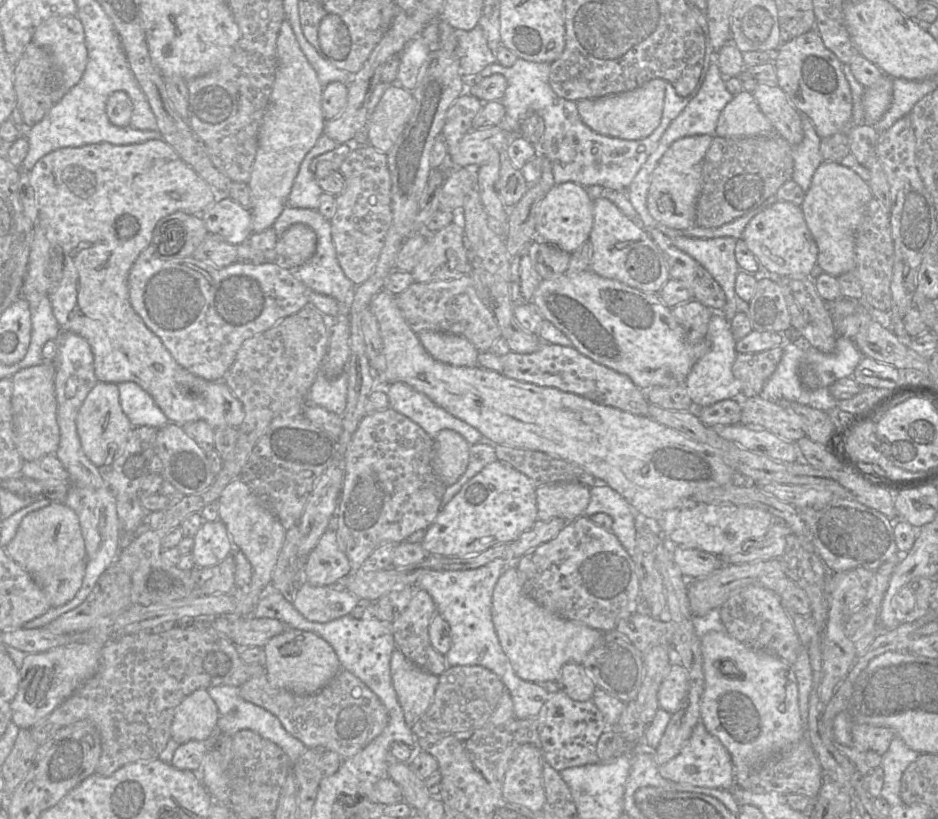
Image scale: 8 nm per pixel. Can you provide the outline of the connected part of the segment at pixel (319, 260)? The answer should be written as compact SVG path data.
M285 207L279 217L274 222L272 229L281 236L282 233L291 225L303 223L310 226L317 235L316 252L302 266L295 268L294 273L311 291L322 295L327 295L335 298L345 306L345 314L349 314L350 307L354 301L354 283L347 278L342 270L336 255L336 249L331 236L331 223L318 210Z

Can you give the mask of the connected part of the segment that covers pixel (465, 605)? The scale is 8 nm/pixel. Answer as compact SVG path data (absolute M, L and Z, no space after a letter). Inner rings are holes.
M495 559L481 567L453 571L425 571L416 585L433 599L436 611L448 623L451 647L445 655L447 666L483 666L495 673L510 693L514 717L517 719L537 718L543 704L551 693L538 683L523 680L517 676L504 653L495 632L492 617L492 594L497 580L508 564L503 559Z

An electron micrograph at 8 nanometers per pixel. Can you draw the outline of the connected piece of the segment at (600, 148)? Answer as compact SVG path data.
M518 58L513 66L505 67L496 62L486 66L481 71L480 78L494 74L501 74L507 80L505 94L501 99L506 111L502 123L506 133L517 135L521 122L529 113L537 113L543 118L544 134L537 147L539 155L548 158L551 162L555 184L573 182L582 186L598 185L616 191L627 190L671 121L682 112L699 91L696 89L688 96L681 97L667 82L662 116L657 128L646 138L623 140L592 131L582 122L576 102L563 99L555 94L549 84L550 63L532 62Z

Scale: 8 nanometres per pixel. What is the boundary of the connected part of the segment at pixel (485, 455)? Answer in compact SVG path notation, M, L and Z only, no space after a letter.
M484 437L482 442L470 445L470 456L467 469L455 484L446 487L442 498L442 507L459 492L467 481L479 473L486 465L494 461L497 461L494 445L488 443Z

